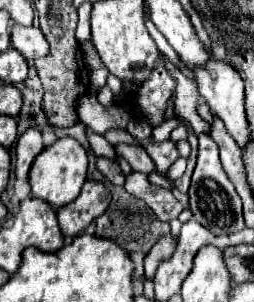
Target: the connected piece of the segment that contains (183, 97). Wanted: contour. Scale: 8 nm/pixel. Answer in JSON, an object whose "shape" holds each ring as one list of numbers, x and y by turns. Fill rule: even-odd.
{"shape":[[164,54,160,56,160,62,164,62,164,66,168,68,168,72,170,72,170,76,176,80,176,92,174,92,174,96,176,96,176,110,180,112,180,118,184,118,186,122,188,122,188,126,192,128,192,132,196,134,196,136,200,136,200,134,210,134,210,126,208,126,208,122,204,122,200,116,198,116,198,112,196,112,196,106,198,106,198,102,200,102,200,92,198,92,198,88,196,88,196,84,192,82,192,80,188,80,180,70,178,70,178,66,174,64,174,62,170,62]]}

